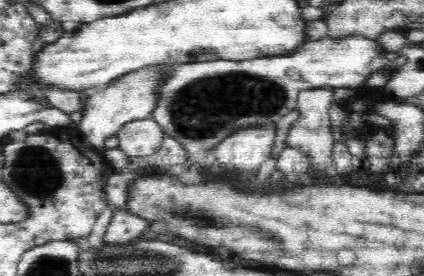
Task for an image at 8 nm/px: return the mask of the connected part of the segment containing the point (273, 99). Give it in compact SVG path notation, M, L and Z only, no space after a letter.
M351 34L338 40L325 35L314 42L306 42L297 51L287 56L255 57L243 61L211 60L203 63L187 63L175 65L175 77L163 85L162 99L158 108L150 117L161 125L163 132L183 144L187 150L187 161L175 169L167 169L168 174L181 174L186 167L194 162L194 155L200 151L206 153L227 138L229 134L246 126L259 126L260 123L277 122L289 111L295 110L298 97L307 89L329 88L359 88L371 77L371 73L387 67L383 46L378 39Z

